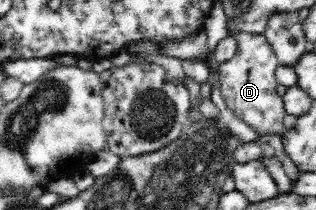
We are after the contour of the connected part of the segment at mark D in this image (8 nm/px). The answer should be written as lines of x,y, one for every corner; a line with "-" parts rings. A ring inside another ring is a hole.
234,28
232,36
237,42
237,51
229,61
220,64
215,70
218,75
219,92
227,108
232,109
243,123
253,127
260,142
264,144
266,135
282,135
285,131
283,119
288,113
283,96
277,93
279,83
275,75
280,63
271,44
263,35
237,32

